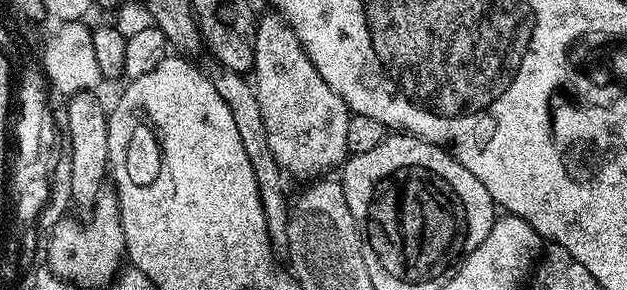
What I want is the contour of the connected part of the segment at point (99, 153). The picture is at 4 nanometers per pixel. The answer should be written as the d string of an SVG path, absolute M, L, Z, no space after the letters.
M92 92L71 95L67 99L68 107L64 110L64 122L68 125L66 130L66 149L70 152L70 192L72 193L72 206L81 206L84 212L91 211L96 205L98 196L105 189L104 178L109 177L110 167L110 140L108 139L109 111L104 110L102 103L96 99Z

